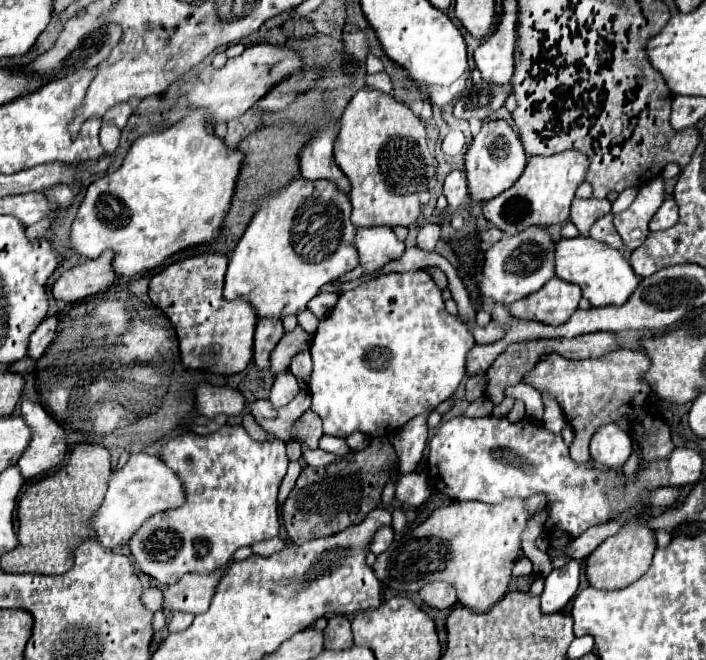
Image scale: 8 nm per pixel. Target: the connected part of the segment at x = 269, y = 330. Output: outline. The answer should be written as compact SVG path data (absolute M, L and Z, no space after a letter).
M260 317L256 335L254 335L254 361L260 369L268 369L268 357L270 351L276 347L280 341L284 329L280 319L270 319L270 317Z

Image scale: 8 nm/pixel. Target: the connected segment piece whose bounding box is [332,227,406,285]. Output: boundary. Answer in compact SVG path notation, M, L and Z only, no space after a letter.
M360 227L356 231L356 249L360 253L360 265L350 273L334 279L334 285L354 281L364 273L376 271L386 261L400 259L406 249L406 243L400 241L390 227Z

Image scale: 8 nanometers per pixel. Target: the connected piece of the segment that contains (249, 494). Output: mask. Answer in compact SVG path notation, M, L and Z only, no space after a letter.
M222 425L218 431L210 435L194 435L184 433L172 439L160 441L158 457L174 471L178 471L180 481L184 483L186 501L182 507L162 511L152 515L142 523L142 527L130 537L128 547L130 553L140 567L142 573L152 577L162 585L174 585L186 573L210 575L214 571L224 571L234 553L244 545L254 545L264 539L272 539L280 531L278 521L278 487L286 475L288 457L286 443L280 439L272 441L254 441L242 425Z

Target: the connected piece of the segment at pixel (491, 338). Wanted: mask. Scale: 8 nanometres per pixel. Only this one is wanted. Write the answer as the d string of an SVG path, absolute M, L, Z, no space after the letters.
M490 321L490 325L486 325L486 327L478 327L478 325L476 325L476 327L472 329L472 335L474 335L474 339L476 339L476 344L488 345L488 343L498 341L498 337L504 335L504 329L502 329L500 325L496 325L494 321Z

